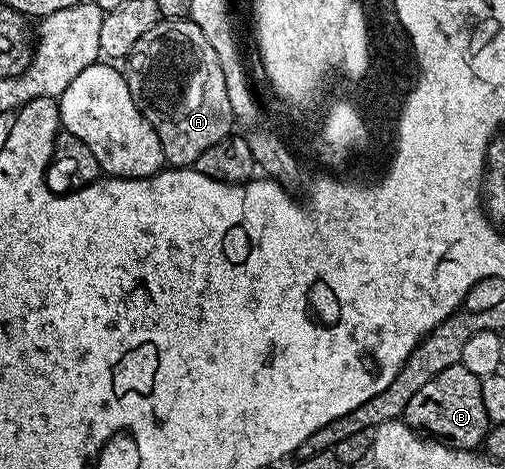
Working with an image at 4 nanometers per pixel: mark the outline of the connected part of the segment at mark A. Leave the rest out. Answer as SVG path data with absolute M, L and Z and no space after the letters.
M165 18L157 22L154 28L150 28L150 32L146 32L146 36L142 36L138 40L138 44L134 44L131 54L126 59L126 65L128 65L126 77L130 88L130 96L134 96L134 104L138 104L144 119L152 125L154 132L158 132L158 140L162 144L164 161L169 167L191 167L198 160L198 156L202 156L202 152L206 152L206 148L211 148L213 144L218 144L218 140L222 140L233 133L234 115L230 104L230 96L226 96L226 76L222 76L222 64L218 64L218 55L214 53L214 48L210 48L210 40L206 40L206 36L202 36L202 28L198 28L198 24L194 24L188 18Z

